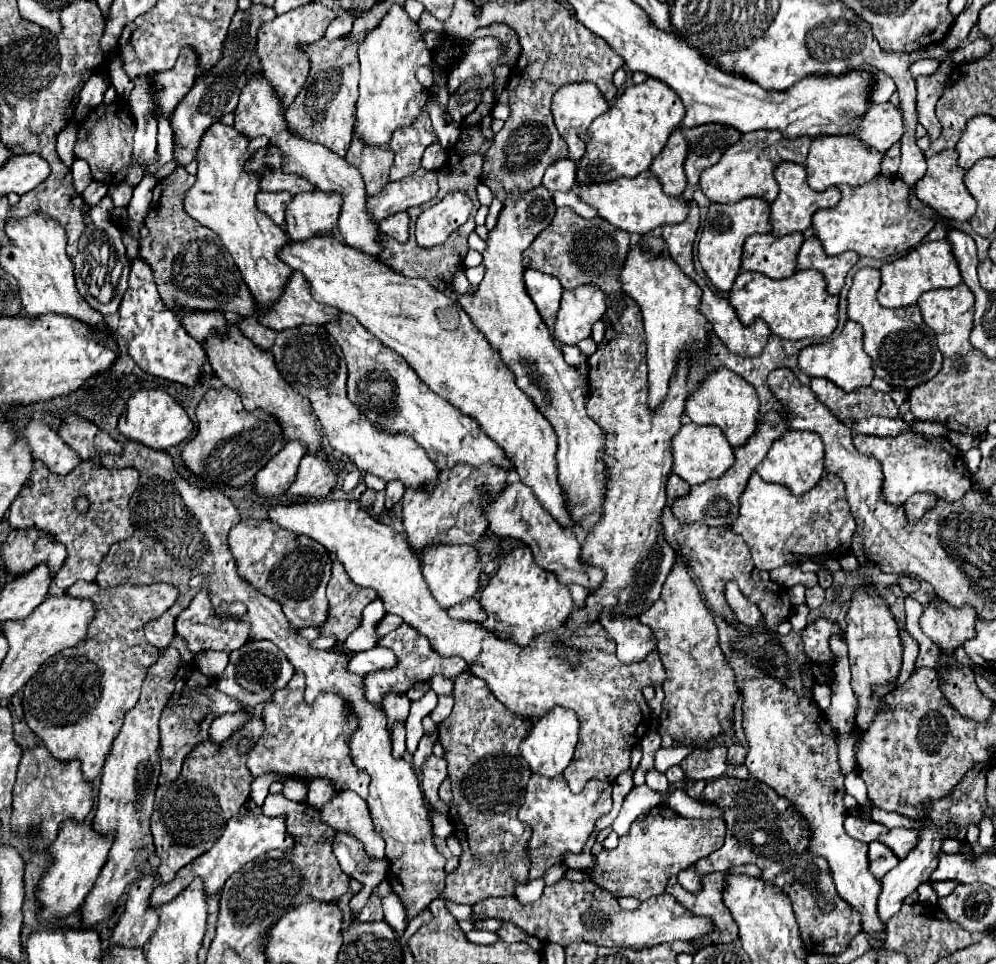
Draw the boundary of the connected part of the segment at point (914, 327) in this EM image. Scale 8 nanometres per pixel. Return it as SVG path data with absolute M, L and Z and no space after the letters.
M861 268L849 290L849 320L855 320L863 326L865 350L873 358L875 376L883 378L895 388L915 388L923 382L929 382L941 370L941 352L935 342L933 330L921 322L919 306L887 310L877 302L877 290L881 284L881 274L877 268Z

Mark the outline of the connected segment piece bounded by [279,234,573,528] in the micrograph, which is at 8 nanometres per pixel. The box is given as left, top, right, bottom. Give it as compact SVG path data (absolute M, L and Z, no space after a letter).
M313 236L303 242L289 242L279 250L279 258L291 266L293 270L299 270L309 288L311 296L327 306L335 306L341 312L353 314L375 338L379 338L387 348L399 352L411 368L419 374L419 378L439 396L449 400L453 406L457 406L463 414L471 416L479 422L481 430L487 432L489 438L493 438L507 454L507 458L513 462L515 472L519 474L521 482L527 484L543 508L563 526L571 528L573 520L567 512L567 498L565 490L561 488L557 480L557 434L549 420L537 412L537 406L533 400L515 384L515 374L507 368L507 364L501 360L499 352L487 342L487 338L475 328L471 318L465 314L461 304L435 290L427 280L421 278L407 278L403 274L397 274L395 270L387 268L383 262L377 262L373 256L367 256L343 242L337 242L333 236Z

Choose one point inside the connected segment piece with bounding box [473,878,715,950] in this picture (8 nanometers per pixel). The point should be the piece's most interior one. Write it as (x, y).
(568, 912)

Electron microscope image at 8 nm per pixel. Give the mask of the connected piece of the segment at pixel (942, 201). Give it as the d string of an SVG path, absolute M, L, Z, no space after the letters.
M943 150L927 160L927 174L915 184L915 196L933 208L941 218L949 220L969 220L975 214L975 198L969 194L969 190L963 184L965 170L957 164L957 150Z

